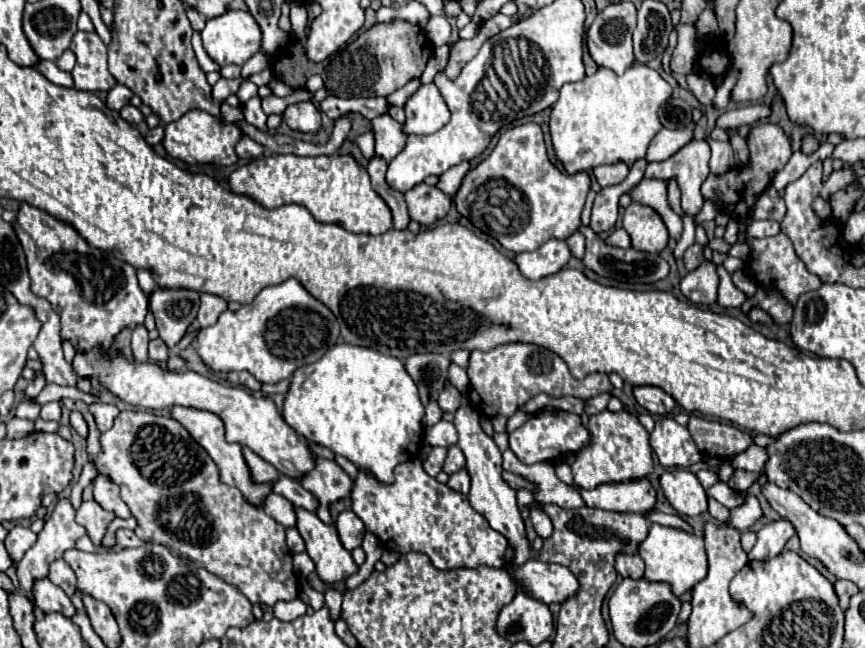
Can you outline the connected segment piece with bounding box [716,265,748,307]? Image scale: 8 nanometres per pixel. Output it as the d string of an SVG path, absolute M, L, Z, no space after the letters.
M716 265L716 273L720 277L720 287L718 287L718 305L720 307L740 307L748 297L734 287L732 279L730 279L730 273L722 267L722 265Z

